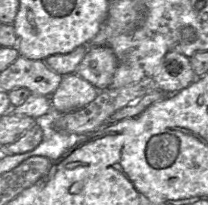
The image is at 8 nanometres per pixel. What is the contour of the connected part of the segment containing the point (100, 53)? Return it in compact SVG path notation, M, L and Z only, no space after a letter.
M89 46L75 73L98 91L108 89L117 69L117 58L108 46Z

